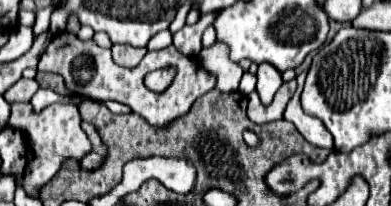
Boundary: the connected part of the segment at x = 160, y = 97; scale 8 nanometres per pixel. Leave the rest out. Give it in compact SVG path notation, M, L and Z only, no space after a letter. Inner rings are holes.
M60 32L52 38L50 46L46 48L46 52L42 54L42 58L38 62L38 70L62 74L66 80L66 88L74 94L84 94L84 96L88 96L92 100L100 100L100 102L102 100L122 102L122 104L130 106L132 112L140 114L146 122L150 122L150 126L158 126L158 128L168 126L176 118L184 116L190 110L192 102L198 96L210 92L216 84L216 78L212 74L208 74L198 64L196 58L180 54L174 46L168 46L168 48L158 50L158 52L148 52L136 68L122 68L122 66L114 64L110 50L96 46L94 40L82 42L70 32ZM162 68L174 68L176 70L172 84L164 92L148 90L144 86L144 76L152 70L162 70Z

